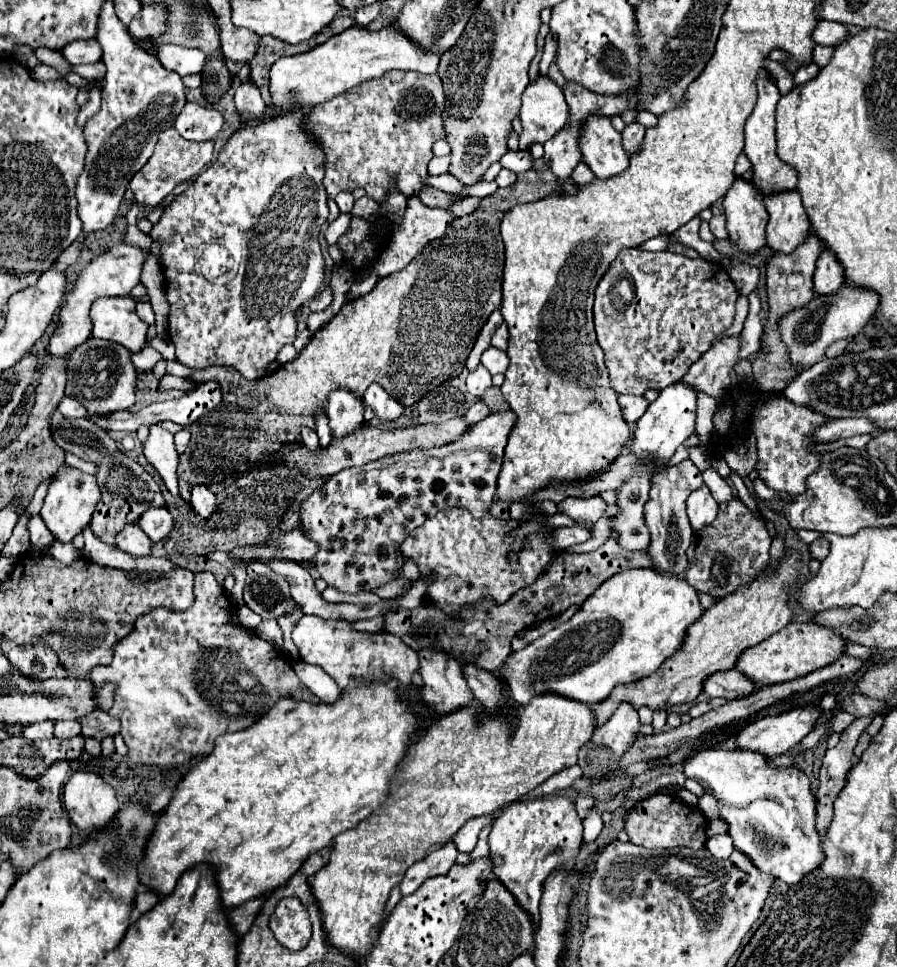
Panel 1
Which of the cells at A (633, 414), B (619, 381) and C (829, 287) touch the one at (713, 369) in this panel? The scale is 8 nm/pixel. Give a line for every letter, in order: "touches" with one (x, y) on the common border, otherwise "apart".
A: apart
B: touches (697, 359)
C: apart

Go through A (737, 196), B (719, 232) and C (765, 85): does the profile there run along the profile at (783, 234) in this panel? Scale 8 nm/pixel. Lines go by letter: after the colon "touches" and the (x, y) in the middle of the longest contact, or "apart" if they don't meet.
A: touches (767, 220)
B: apart
C: touches (779, 193)

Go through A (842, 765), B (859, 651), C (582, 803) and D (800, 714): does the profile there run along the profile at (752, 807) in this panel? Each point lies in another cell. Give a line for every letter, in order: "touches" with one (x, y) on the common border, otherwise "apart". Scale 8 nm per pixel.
A: touches (815, 812)
B: apart
C: apart
D: touches (754, 751)

